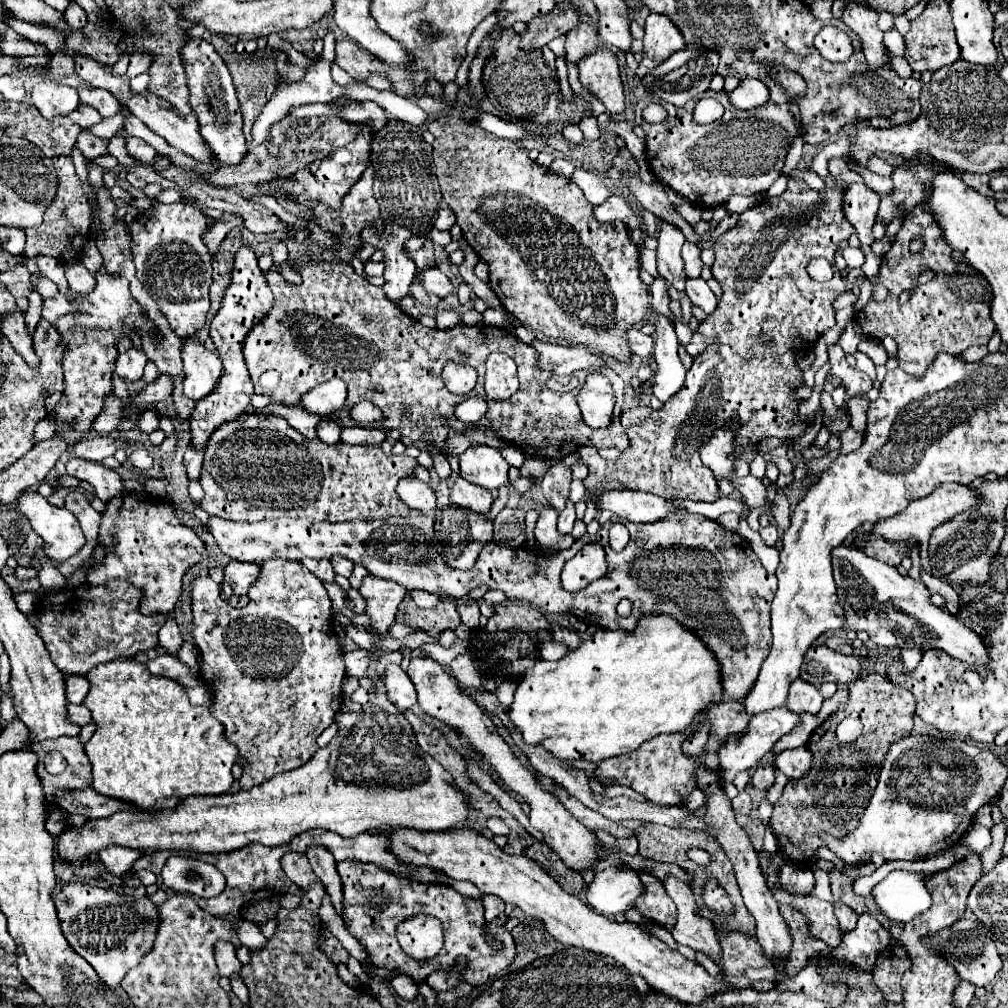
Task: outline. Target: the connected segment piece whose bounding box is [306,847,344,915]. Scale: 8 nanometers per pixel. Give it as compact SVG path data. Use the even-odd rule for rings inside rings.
M310 847L306 853L314 873L320 877L320 881L326 887L326 893L332 899L332 905L336 907L336 911L342 915L344 913L344 905L342 905L342 881L340 875L336 873L336 861L332 857L330 851L326 851L324 847Z

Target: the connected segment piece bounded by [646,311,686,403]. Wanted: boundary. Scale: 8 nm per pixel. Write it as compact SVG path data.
M650 311L646 317L646 323L654 325L654 329L656 329L654 359L658 363L658 373L654 375L652 393L662 403L666 403L684 385L686 369L678 357L678 337L674 333L670 319L662 313Z

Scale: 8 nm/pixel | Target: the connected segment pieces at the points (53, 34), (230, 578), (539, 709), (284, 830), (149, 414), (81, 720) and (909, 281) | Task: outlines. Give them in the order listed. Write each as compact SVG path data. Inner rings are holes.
M10 17L8 21L10 21L10 27L12 27L16 33L28 37L30 41L42 43L52 55L62 49L62 43L64 43L64 37L66 37L62 31L48 29L48 27L36 27L36 25L30 25L30 23L20 21L20 19L16 19L16 17L14 17L14 19Z
M230 561L224 567L224 583L228 583L234 591L234 595L246 595L248 587L256 581L260 573L260 567L254 565L244 565L240 561Z
M646 615L632 633L598 629L584 645L560 661L540 661L518 683L508 719L516 725L526 745L540 745L560 761L590 761L632 753L660 733L680 733L712 703L720 703L720 667L706 645L686 627L666 615Z
M368 575L360 585L360 595L366 599L366 613L370 615L372 639L374 649L368 651L370 667L368 677L374 681L374 689L368 693L368 703L362 705L360 711L340 713L338 715L338 733L336 737L318 753L298 767L296 771L280 773L266 783L252 787L250 791L236 791L224 793L216 797L186 797L174 809L160 809L160 811L118 811L106 819L88 819L82 827L68 827L56 837L56 859L68 865L88 863L94 861L100 849L108 845L122 845L128 849L136 849L142 855L166 851L166 849L182 849L194 853L226 853L240 849L248 843L262 843L262 845L286 845L296 835L308 829L328 829L344 837L356 837L368 829L380 829L382 825L388 827L414 827L420 831L444 831L462 827L470 817L470 801L468 795L462 793L456 785L452 775L436 763L428 753L424 753L416 739L410 723L406 721L404 713L384 697L384 681L376 675L376 665L380 655L396 651L406 641L394 639L388 635L390 625L394 623L396 611L400 601L406 595L406 589L394 581L384 581L378 577Z
M144 411L138 415L138 421L136 421L136 427L142 431L142 433L152 433L154 429L158 429L158 419L156 419L156 411Z
M80 703L80 705L68 705L68 717L70 717L72 723L76 723L80 727L86 725L88 721L92 721L92 717L88 713L88 707L84 703Z
M916 207L906 215L890 251L882 257L878 279L886 285L888 299L882 303L868 303L866 313L860 311L856 315L862 331L868 337L882 339L890 335L898 341L900 369L914 377L920 377L940 351L962 355L972 345L986 345L996 331L990 321L990 285L966 263L952 261L950 253L952 249L944 243L938 223L928 211ZM914 237L922 237L924 241L924 247L918 253L910 251ZM924 267L934 269L938 277L926 285L920 285L918 275ZM904 291L910 291L910 299L906 305L898 305L898 297Z

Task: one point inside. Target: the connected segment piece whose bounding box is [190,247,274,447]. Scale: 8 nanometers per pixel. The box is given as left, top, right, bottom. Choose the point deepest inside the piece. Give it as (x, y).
(248, 298)

